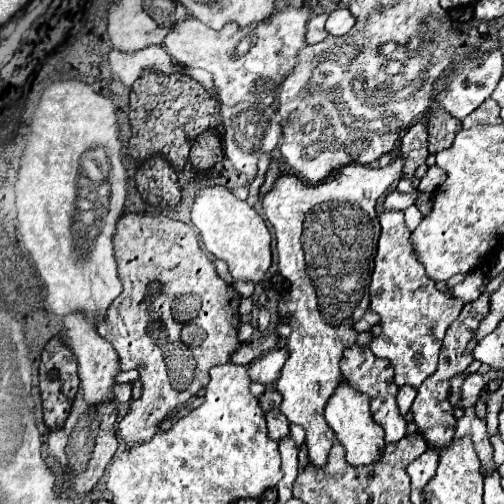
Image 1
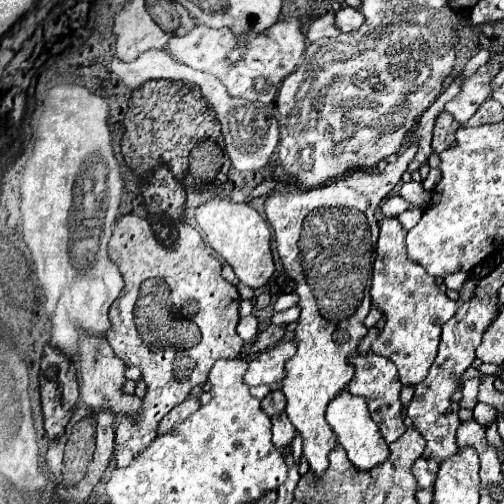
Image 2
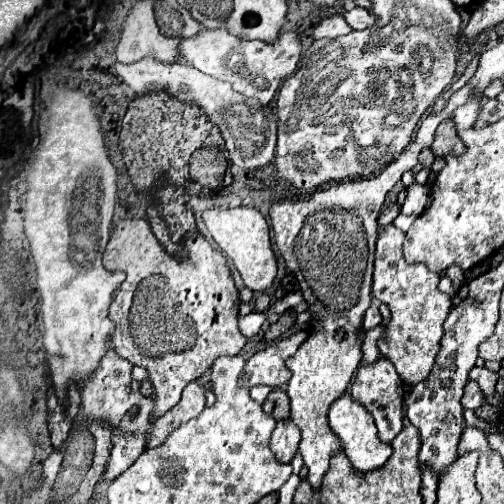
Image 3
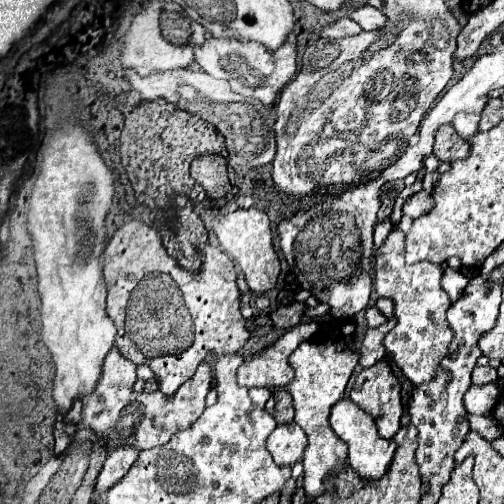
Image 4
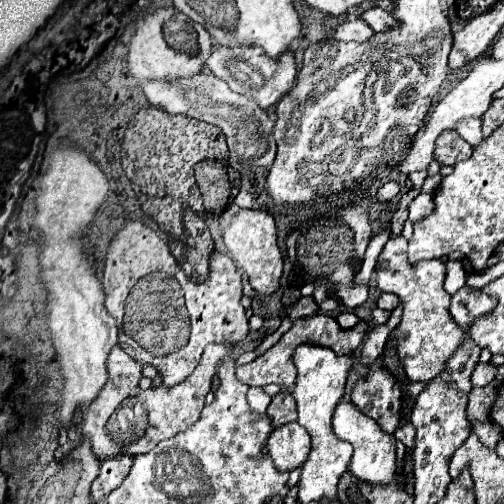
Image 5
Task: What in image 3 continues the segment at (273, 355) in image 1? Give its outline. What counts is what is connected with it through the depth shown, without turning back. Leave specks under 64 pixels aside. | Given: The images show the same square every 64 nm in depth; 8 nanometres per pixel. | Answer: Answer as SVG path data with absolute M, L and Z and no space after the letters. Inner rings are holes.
M300 330L288 338L282 338L274 344L268 344L266 350L254 354L240 376L240 386L252 388L258 384L266 384L270 388L280 388L286 384L290 372L286 368L286 360L298 350L298 346L306 340L306 332Z

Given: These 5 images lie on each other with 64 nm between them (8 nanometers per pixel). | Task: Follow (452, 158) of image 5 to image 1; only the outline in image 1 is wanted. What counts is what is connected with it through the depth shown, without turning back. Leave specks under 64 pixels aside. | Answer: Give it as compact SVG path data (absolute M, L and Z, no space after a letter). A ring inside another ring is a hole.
M434 106L432 110L426 112L428 118L428 150L430 154L436 154L440 150L446 150L452 146L454 136L462 128L460 122L444 112L444 108Z

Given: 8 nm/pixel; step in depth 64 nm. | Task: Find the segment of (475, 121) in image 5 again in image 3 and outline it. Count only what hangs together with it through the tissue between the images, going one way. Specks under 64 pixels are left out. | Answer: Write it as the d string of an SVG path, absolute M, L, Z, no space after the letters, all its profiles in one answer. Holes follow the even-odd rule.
M472 98L468 100L464 106L456 108L454 110L454 122L456 122L456 128L458 130L466 130L466 128L472 128L476 116L478 116L478 110L480 110L480 98Z

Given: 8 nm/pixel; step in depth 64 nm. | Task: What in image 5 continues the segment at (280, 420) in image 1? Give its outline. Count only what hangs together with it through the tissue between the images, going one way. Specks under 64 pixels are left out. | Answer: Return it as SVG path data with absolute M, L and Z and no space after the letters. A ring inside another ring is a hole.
M296 422L276 428L268 438L270 456L276 468L280 470L300 468L308 458L308 448L310 448L310 436Z

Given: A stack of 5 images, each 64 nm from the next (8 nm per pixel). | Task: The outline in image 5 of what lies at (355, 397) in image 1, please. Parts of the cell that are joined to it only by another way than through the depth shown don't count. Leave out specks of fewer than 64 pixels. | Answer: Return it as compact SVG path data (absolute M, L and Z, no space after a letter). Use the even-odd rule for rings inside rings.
M340 402L336 406L334 416L332 416L332 428L340 440L346 440L354 446L354 454L350 460L350 472L356 478L368 484L392 482L394 472L396 472L396 438L394 436L388 436L386 432L382 432L376 420L360 412L352 402Z

